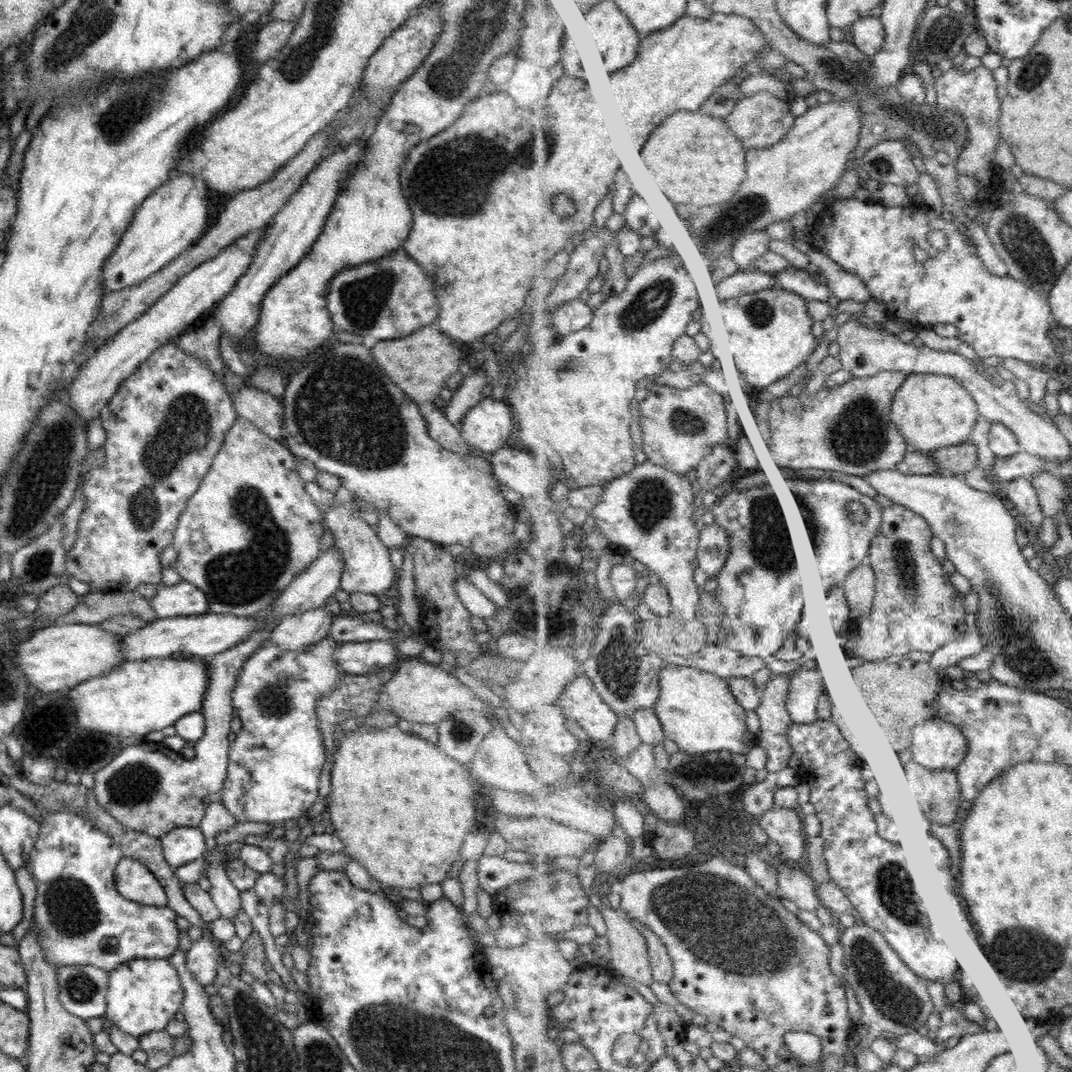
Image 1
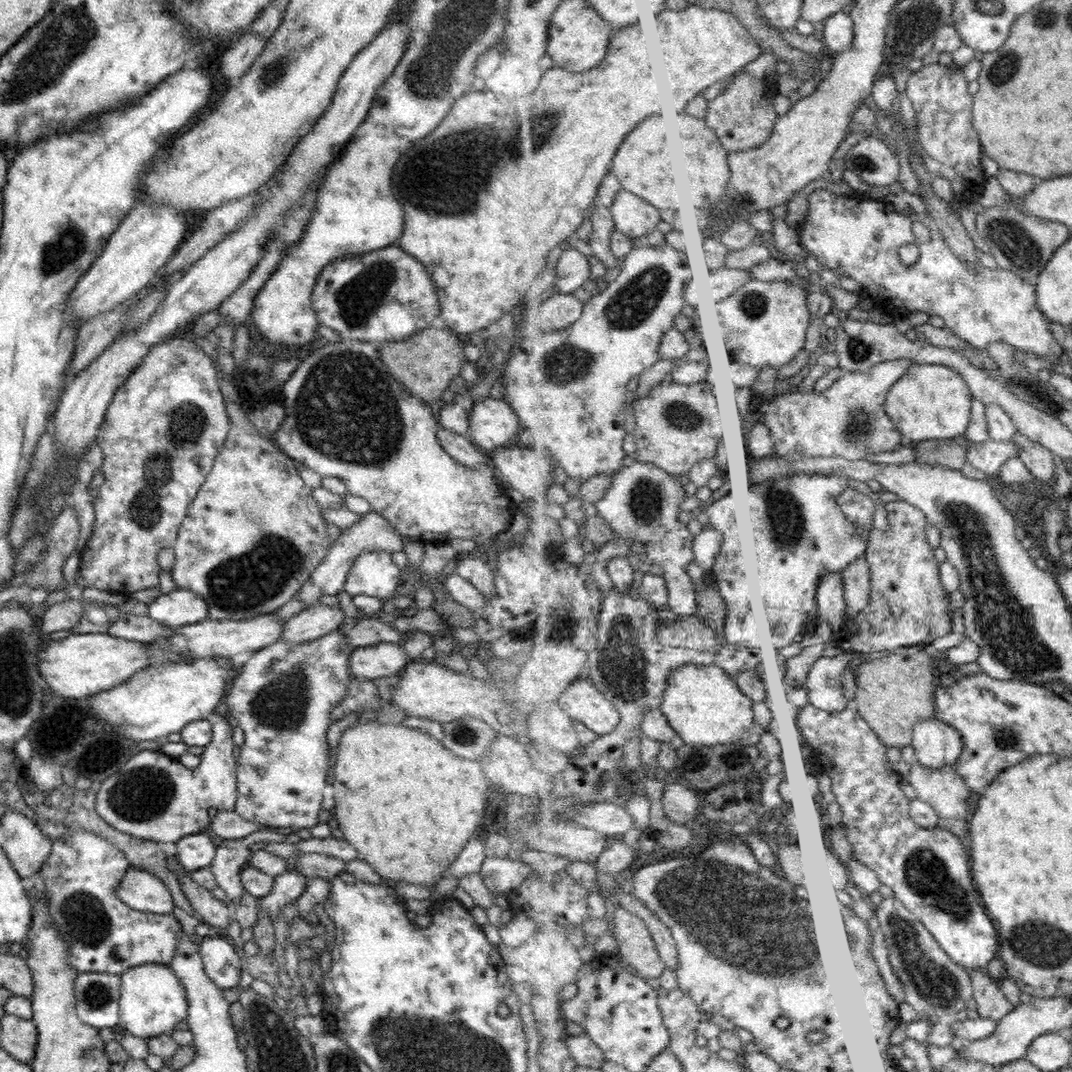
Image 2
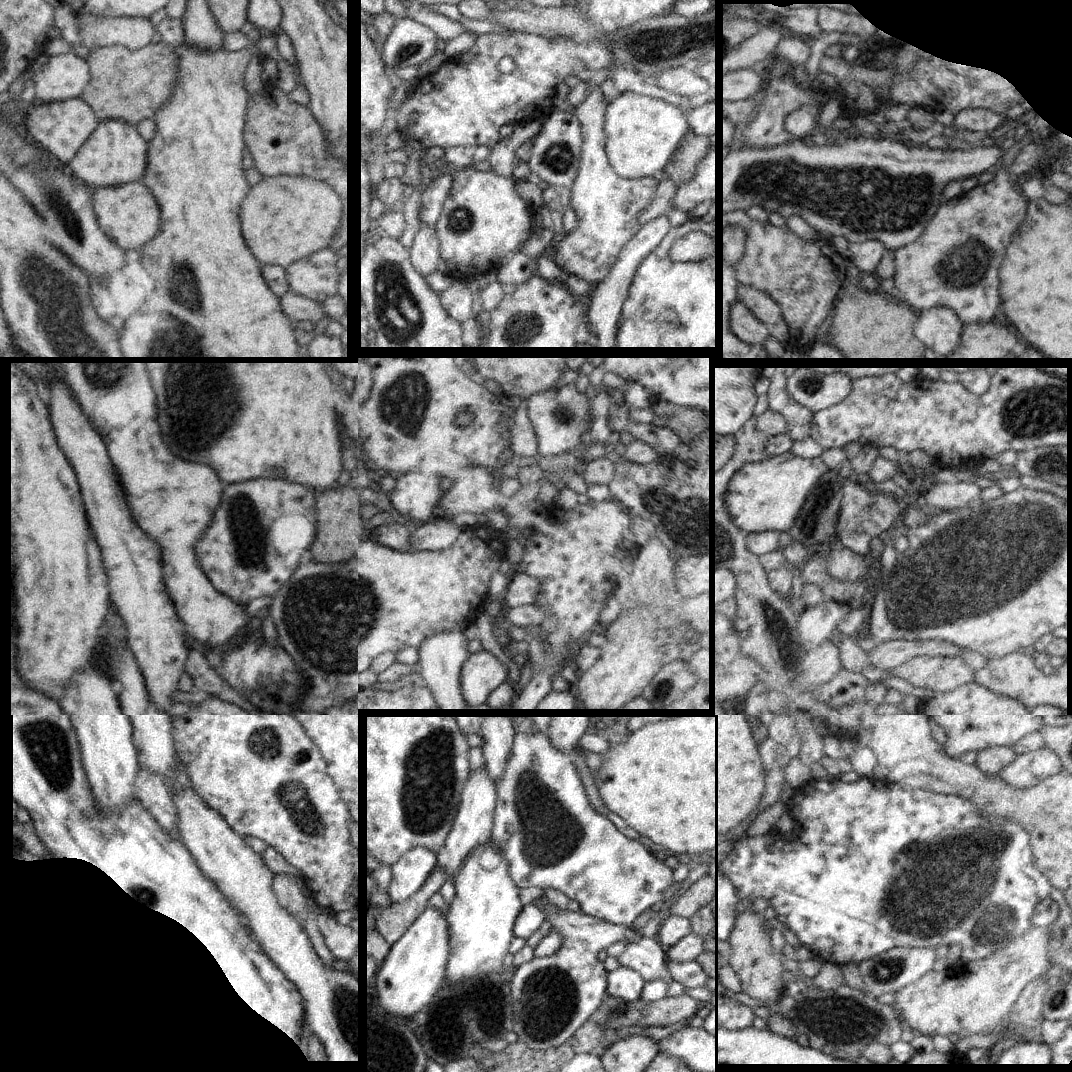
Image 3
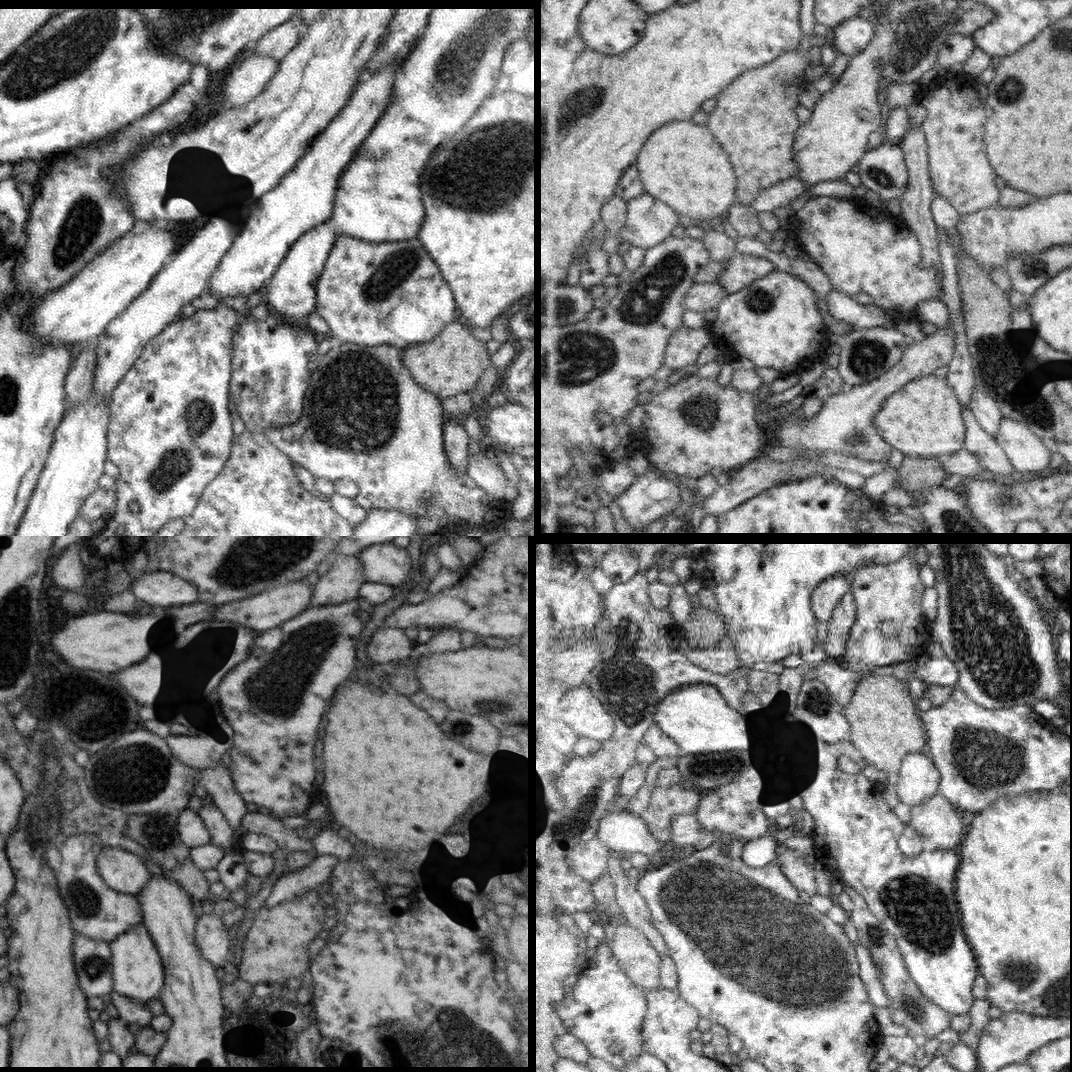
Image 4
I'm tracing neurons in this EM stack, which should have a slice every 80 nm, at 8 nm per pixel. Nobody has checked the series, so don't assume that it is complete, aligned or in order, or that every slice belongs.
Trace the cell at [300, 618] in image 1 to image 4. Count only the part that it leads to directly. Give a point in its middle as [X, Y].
[344, 581]

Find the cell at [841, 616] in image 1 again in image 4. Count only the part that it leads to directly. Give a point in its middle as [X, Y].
[828, 595]

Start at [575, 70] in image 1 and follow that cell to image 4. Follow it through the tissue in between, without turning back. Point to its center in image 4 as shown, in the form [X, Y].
[613, 23]

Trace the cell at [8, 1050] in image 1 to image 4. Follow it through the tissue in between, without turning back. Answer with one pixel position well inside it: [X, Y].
[0, 1003]

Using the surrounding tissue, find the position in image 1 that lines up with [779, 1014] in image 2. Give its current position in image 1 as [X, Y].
[768, 1023]

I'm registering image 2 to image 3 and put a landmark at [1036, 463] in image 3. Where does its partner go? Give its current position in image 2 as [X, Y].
[894, 912]

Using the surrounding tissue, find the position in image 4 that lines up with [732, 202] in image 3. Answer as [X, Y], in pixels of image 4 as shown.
[926, 518]

